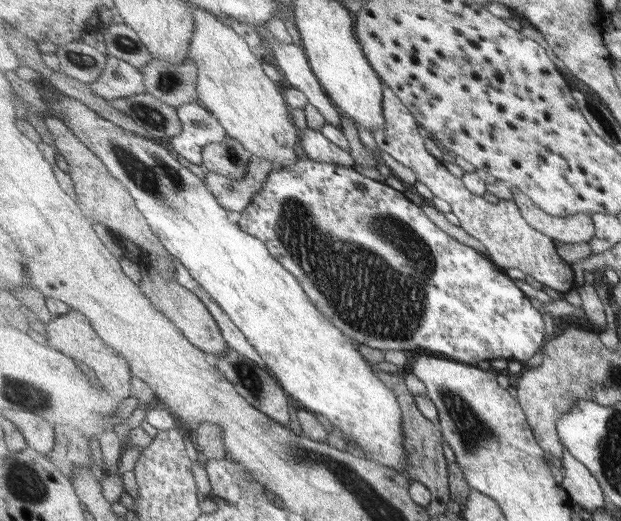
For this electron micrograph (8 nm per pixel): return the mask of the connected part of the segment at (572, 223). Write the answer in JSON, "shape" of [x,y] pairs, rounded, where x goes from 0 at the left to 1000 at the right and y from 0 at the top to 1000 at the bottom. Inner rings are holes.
{"shape":[[[821,357],[821,363],[839,411],[858,440],[903,466],[945,466],[958,457],[961,441],[953,413],[929,409],[910,418],[890,415],[871,403],[871,397],[837,361]]]}

